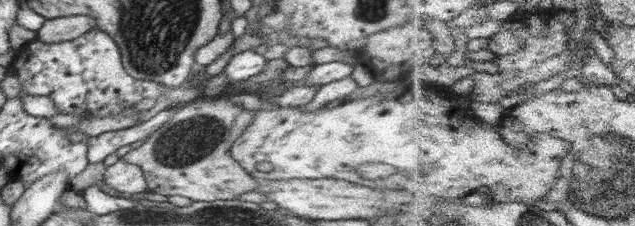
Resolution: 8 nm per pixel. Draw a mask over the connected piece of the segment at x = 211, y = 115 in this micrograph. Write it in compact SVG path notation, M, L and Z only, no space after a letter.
M201 97L178 110L140 147L132 149L122 159L142 169L148 190L157 195L182 196L193 202L234 200L259 185L258 180L234 160L230 149L252 119L252 110L231 100Z

